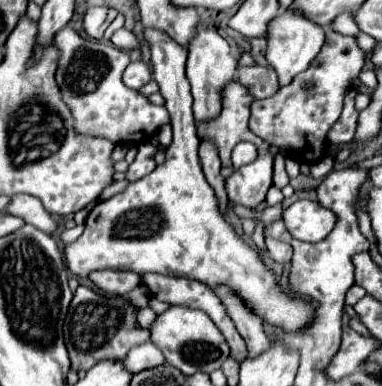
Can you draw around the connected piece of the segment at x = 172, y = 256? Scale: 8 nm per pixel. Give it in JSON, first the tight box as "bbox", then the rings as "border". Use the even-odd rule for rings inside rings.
{"bbox":[64,29,314,333],"border":[[[144,29],[144,37],[150,43],[150,51],[152,51],[152,75],[156,83],[160,85],[160,93],[166,101],[164,107],[168,109],[170,119],[172,119],[174,141],[166,149],[166,161],[158,165],[150,175],[146,175],[140,181],[130,183],[122,193],[114,195],[108,201],[100,201],[90,211],[86,219],[84,235],[64,249],[68,269],[78,277],[88,277],[88,273],[96,269],[116,269],[116,271],[136,271],[136,273],[152,271],[152,273],[170,275],[170,277],[188,277],[212,289],[218,285],[226,285],[264,323],[272,327],[280,327],[284,333],[298,333],[310,327],[314,319],[314,307],[306,299],[290,295],[280,287],[280,283],[274,277],[274,271],[264,263],[262,255],[254,247],[250,247],[242,237],[238,237],[234,227],[224,219],[216,193],[206,183],[206,177],[198,161],[200,139],[196,137],[196,127],[194,127],[190,83],[184,75],[188,49],[180,47],[170,35],[164,35],[164,31]]]}

